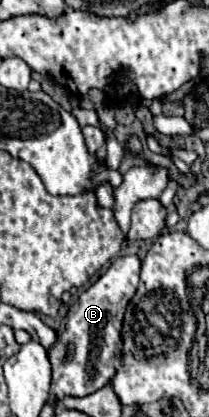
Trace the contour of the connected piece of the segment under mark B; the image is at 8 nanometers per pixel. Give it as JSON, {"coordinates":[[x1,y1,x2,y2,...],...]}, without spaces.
{"coordinates":[[137,255,117,257,111,267,69,305,61,329,57,331,59,341,49,349,49,361,53,365,49,401,61,401,63,395,89,395,105,387,119,369,119,327,123,323,123,311,139,285,139,265,141,261]]}

